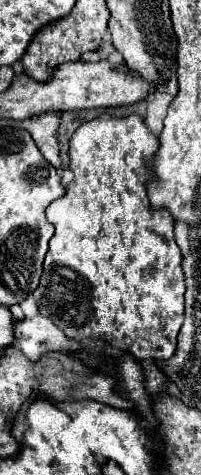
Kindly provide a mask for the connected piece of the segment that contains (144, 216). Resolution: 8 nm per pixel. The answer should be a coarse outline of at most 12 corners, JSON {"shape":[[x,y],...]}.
{"shape":[[141,115],[83,123],[33,291],[67,337],[171,359],[181,251]]}

